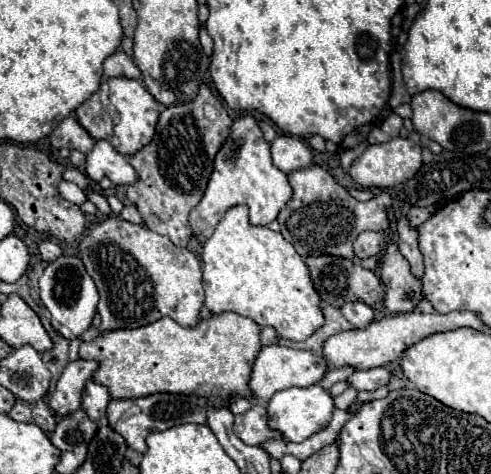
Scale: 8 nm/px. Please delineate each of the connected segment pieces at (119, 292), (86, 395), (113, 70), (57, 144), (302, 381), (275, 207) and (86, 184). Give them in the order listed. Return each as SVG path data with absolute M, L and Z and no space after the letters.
M112 215L88 227L78 241L76 255L82 259L100 293L100 329L142 327L164 315L182 327L198 323L198 313L204 305L200 261L188 249L176 247L168 237Z
M88 381L84 391L82 391L82 409L92 421L100 421L106 417L106 407L108 407L110 395L104 385L98 385L94 381Z
M116 51L116 53L112 53L104 61L104 77L130 77L130 79L138 79L140 71L134 65L132 57L128 57L124 51Z
M70 115L66 117L52 133L50 133L50 145L54 149L78 149L82 153L88 153L94 145L94 139L78 125L78 121Z
M268 345L268 347L260 349L260 353L254 361L254 369L252 369L248 387L254 397L268 401L276 391L282 391L288 387L314 385L322 379L324 373L326 373L326 365L324 365L322 355L310 353L310 351L298 351L298 349L290 349L290 347L280 347L280 345Z
M246 115L232 123L232 133L224 141L222 149L216 155L214 171L210 175L208 187L204 191L202 201L190 211L188 223L192 227L192 235L204 243L212 237L212 231L224 217L224 213L234 205L246 205L250 209L252 225L268 225L286 207L286 201L292 197L292 187L288 183L286 173L272 165L270 145L264 141L262 131L256 125L256 119Z
M68 167L63 173L62 178L75 183L83 190L91 189L90 179L88 179L87 175L85 176L82 171L76 169L75 167Z

